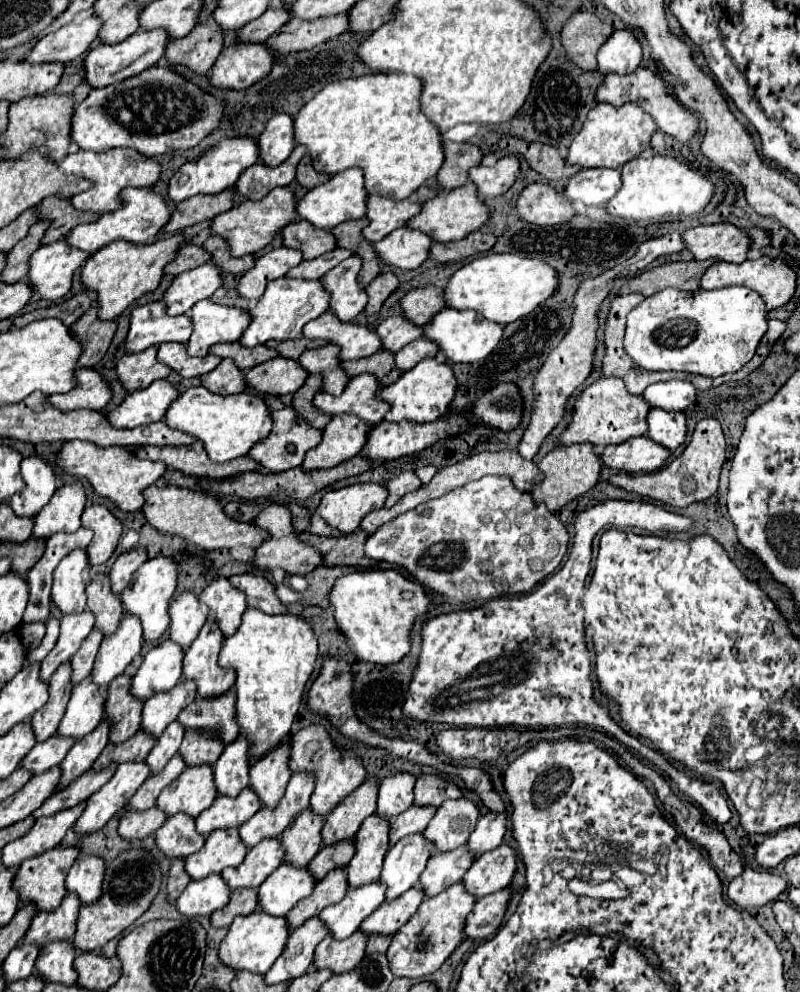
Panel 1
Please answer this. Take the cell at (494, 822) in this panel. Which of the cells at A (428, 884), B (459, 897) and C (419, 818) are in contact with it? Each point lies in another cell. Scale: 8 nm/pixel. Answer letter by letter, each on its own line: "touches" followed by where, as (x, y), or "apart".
A: touches (469, 851)
B: apart
C: apart

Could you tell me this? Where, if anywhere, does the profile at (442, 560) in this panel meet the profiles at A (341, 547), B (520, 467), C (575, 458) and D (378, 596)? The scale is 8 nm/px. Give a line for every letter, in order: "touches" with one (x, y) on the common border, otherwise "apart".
A: touches (365, 553)
B: touches (449, 492)
C: touches (541, 504)
D: touches (421, 586)

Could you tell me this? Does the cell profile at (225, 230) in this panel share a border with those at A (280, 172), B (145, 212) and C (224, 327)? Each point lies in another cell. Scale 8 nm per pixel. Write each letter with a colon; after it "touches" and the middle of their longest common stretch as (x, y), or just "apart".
A: touches (268, 192)
B: apart
C: apart

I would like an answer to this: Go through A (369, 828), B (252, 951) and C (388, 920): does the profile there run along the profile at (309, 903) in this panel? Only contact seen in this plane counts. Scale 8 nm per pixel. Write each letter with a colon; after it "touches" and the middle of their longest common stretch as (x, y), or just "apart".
A: touches (346, 878)
B: touches (287, 925)
C: apart

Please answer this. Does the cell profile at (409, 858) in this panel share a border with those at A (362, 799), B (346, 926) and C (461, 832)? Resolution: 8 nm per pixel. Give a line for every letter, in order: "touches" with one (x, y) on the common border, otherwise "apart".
A: apart
B: touches (383, 889)
C: touches (428, 841)

